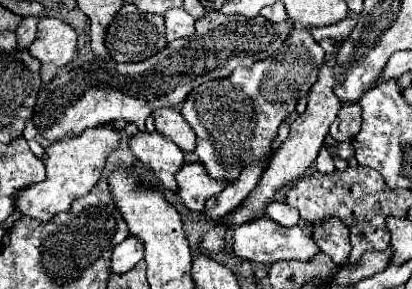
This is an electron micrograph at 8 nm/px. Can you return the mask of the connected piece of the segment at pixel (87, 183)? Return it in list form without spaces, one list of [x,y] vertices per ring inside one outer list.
[[[112,123],[98,125],[88,131],[82,131],[78,137],[64,139],[64,141],[60,141],[60,147],[50,145],[46,149],[46,159],[44,159],[46,179],[42,183],[36,183],[36,185],[20,191],[20,195],[16,195],[16,207],[24,215],[36,217],[40,221],[50,221],[54,215],[58,215],[62,211],[68,213],[72,209],[74,199],[88,195],[92,191],[92,187],[96,187],[108,155],[112,151],[116,151],[118,147],[120,147],[120,133],[114,129]]]

